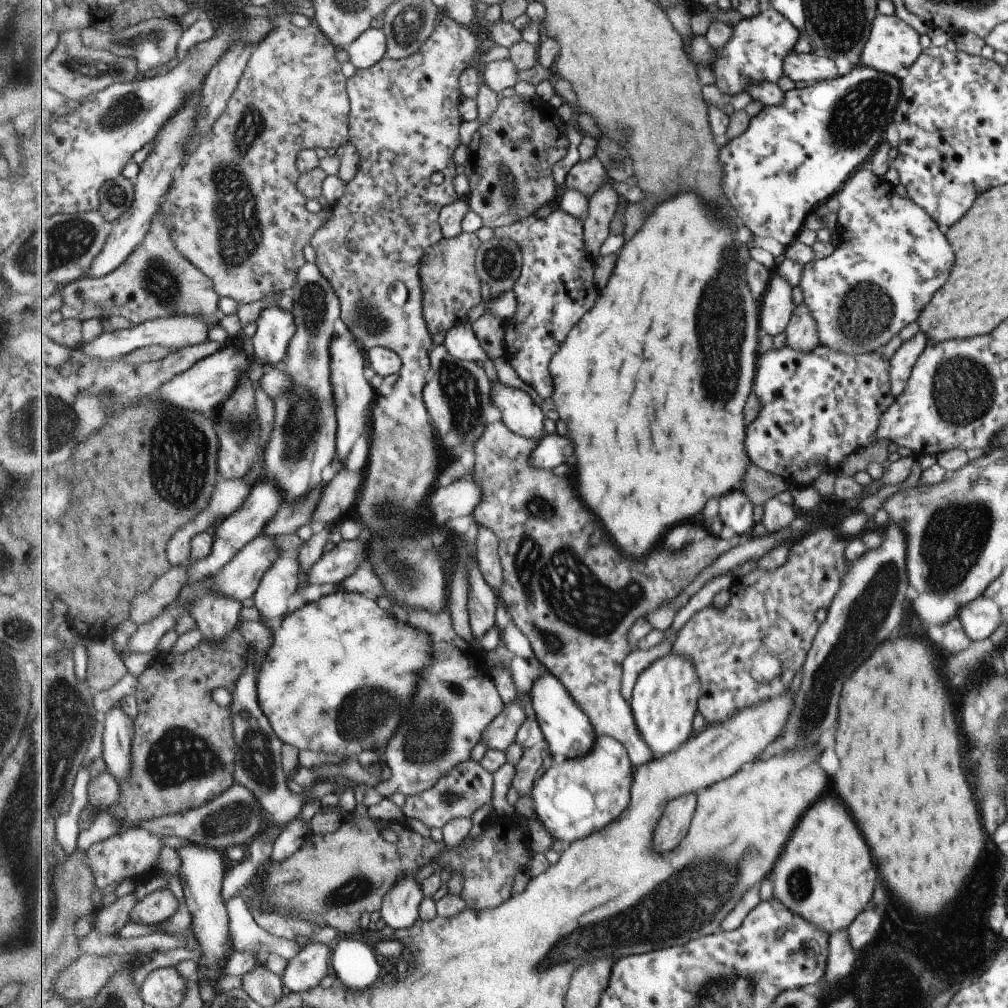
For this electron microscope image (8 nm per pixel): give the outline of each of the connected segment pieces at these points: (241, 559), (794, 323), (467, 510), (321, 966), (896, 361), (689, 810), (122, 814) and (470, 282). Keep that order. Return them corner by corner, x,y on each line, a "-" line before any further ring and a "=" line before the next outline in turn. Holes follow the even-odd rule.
261,533
215,576
211,588
240,601
254,598
265,573
283,553
273,535
=
803,302
796,306
786,333
788,336
787,345
802,351
813,350
820,344
816,322
=
474,468
464,479
458,480
446,487
439,487
427,500
431,510
431,520
437,526
443,526
449,520
464,517
471,518
474,510
481,504
482,486
477,480
=
311,941
299,954
288,961
281,976
286,986
293,993
313,990
322,984
329,972
331,947
324,941
=
917,331
911,338
903,341
888,360
890,364
888,372
889,392
893,398
897,398
901,394
917,357
926,345
926,341
926,336
=
689,793
676,798
667,806
667,814
659,819
659,826
655,832
655,848
659,852
673,850
689,832
689,826
696,815
699,796
=
240,620
235,628
225,641
221,641
218,646
214,645
209,639
203,638
200,643
185,653
173,654
158,654
154,663
146,668
138,678
137,692
135,698
139,704
139,711
134,719
136,735
133,739
132,746
132,772
126,781
123,781
121,786
121,799
116,806
108,809
108,812
122,819
123,823
130,823
131,827
135,827
140,822
149,822
151,819
163,818
165,815
185,814
187,811
202,807
214,800
221,793
225,793
230,789
236,780
234,772
236,771
236,740
234,735
234,712
232,709
232,702
234,700
233,693
235,692
237,683
241,675
248,667
248,653
251,650
251,645
242,633
242,622
-
217,688
225,688
232,696
232,702
226,707
221,707
215,700
213,700
213,692
=
463,231
455,238
444,239
430,248
421,266
421,282
424,290
424,312
434,344
443,345
447,333
454,326
467,322
471,308
485,301
481,294
481,281
476,267
476,257
482,241
477,234

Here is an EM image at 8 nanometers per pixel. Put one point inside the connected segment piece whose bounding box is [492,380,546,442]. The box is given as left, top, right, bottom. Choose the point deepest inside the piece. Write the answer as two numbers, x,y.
518,410

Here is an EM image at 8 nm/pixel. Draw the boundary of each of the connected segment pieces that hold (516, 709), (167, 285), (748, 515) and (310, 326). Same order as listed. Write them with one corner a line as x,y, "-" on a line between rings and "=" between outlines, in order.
513,701
510,705
506,705
506,709
495,718
493,724
486,730
484,743
489,749
505,752
509,746
516,743
517,733
525,724
526,715
521,704
=
161,209
154,218
151,230
145,237
143,244
117,270
103,278
85,276
57,290
63,298
63,305
57,317
77,319
79,322
89,320
89,318
102,320
113,315
124,316
133,324
144,323
161,317
198,316
205,319
212,328
217,326
222,318
218,309
220,294
214,287
213,280
211,280
210,275
205,274
184,254
178,251
170,227
166,225
162,217
=
741,488
735,489
727,493
727,498
721,498
721,520
737,534
748,535
755,526
753,506
=
307,263
305,266
303,266
302,270
298,272
298,277
297,277
297,282
296,285
292,288
293,289
293,300
295,302
295,304
292,306
292,310
291,312
295,315
295,320
296,320
296,325
298,326
297,332
295,333
295,336
291,339
291,344
289,345
289,350
288,350
288,356
286,357
285,362
283,362
283,366
285,368
285,370
288,372
288,375
294,380
294,385
295,388
292,388
291,391
288,391
287,393
285,393
282,397
279,397
278,399
275,398
276,400
276,421
275,421
275,428
271,437
271,440
267,443
267,446
265,448
265,454
267,454
267,468
265,468
265,472
263,472
263,476
260,476
260,480
261,478
263,478
263,481
271,481
272,483
277,482
277,484
281,484
281,486
283,486
283,490
285,490
285,492
283,492
284,494
284,498
287,498
287,500
289,500
289,502
293,502
293,500
299,500
299,498
303,498
303,494
307,494
307,492
309,492
309,490
313,490
313,488
317,488
319,486
321,486
321,484
323,484
323,470
325,470
325,468
327,468
327,466
329,466
329,464
331,464
331,462
333,462
333,460
335,460
335,456
337,456
337,420
338,420
338,414
335,414
335,395
333,392
333,384
331,382
331,351
330,351
330,346
333,344
333,340
335,338
334,336
334,332
335,332
335,328
333,328
333,326
335,326
335,322
337,322
337,320
339,320
339,317
341,318
342,316
342,302
340,301
339,295
335,292
334,286
331,284
331,281
326,277
326,275
324,275
322,273
322,271
320,270
320,268
317,266
316,263

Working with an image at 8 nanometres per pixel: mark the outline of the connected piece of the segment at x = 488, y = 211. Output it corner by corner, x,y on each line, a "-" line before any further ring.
517,94
503,97
497,110
478,130
482,141
479,149
468,158
464,164
465,174
471,183
468,203
470,208
482,216
485,226
495,230
508,227
522,219
535,217
537,210
549,204
557,194
557,184
553,180
553,166
567,154
569,138
567,138
567,123
559,116
557,108
553,108
537,96
526,97

